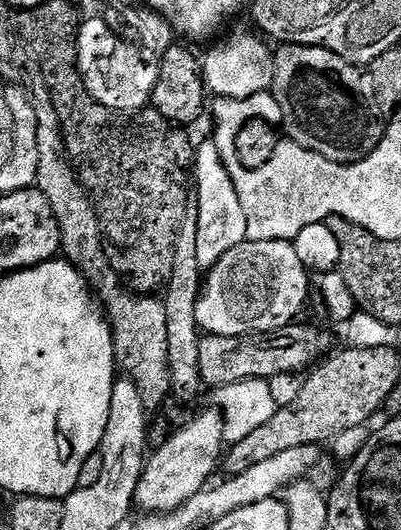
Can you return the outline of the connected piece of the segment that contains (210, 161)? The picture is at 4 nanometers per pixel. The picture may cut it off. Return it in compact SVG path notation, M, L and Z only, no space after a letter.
M212 142L201 148L199 145L194 152L194 204L198 214L198 262L201 269L207 270L215 266L226 250L234 250L234 246L248 239L246 214L242 214L238 190L234 190L234 182Z

